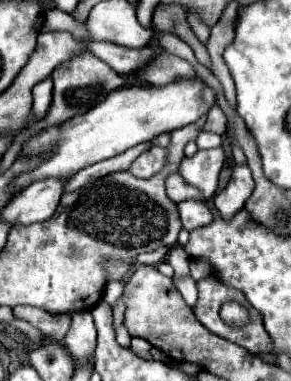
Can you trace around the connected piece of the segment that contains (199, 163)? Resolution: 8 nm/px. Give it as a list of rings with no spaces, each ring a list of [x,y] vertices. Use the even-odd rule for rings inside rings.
[[[222,147],[208,151],[198,149],[194,157],[184,157],[179,173],[190,185],[200,189],[204,201],[210,201],[218,189],[218,175],[224,167],[224,159],[226,155]]]

